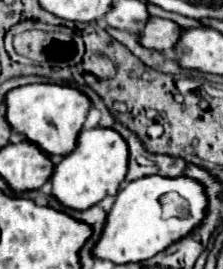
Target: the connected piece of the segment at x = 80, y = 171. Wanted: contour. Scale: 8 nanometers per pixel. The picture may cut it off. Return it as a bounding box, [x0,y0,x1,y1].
[50,129,128,211]

